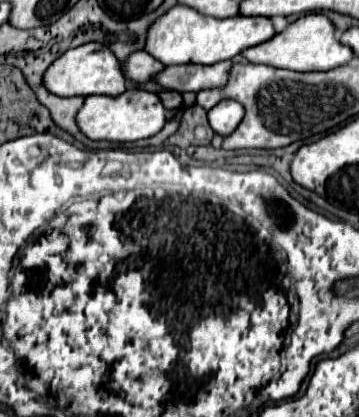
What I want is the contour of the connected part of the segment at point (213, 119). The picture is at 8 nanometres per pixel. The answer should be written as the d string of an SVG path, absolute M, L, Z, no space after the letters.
M220 101L216 107L208 111L208 123L214 129L214 133L228 137L244 117L244 109L240 109L240 103L236 101Z

